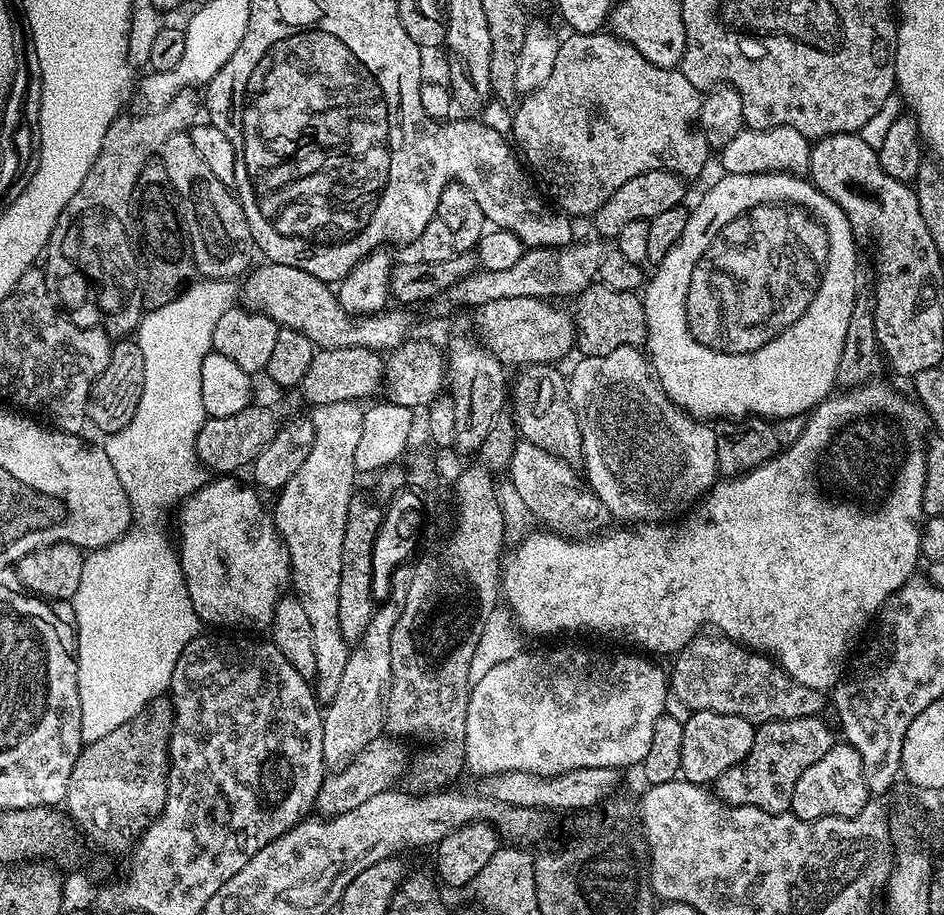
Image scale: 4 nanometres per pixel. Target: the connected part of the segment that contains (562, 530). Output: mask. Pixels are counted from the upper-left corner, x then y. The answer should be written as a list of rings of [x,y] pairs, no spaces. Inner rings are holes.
[[[521,439],[512,450],[506,475],[522,502],[526,502],[529,513],[535,519],[537,516],[545,529],[569,538],[588,538],[609,527],[610,513],[603,502],[585,487],[578,472],[576,477],[572,468],[575,467],[569,461],[560,460],[542,450],[542,446],[534,446],[528,440]]]

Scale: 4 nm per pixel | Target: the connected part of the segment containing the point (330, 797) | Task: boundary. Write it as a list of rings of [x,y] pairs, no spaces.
[[[381,734],[376,739],[373,747],[362,750],[350,766],[346,766],[340,772],[332,772],[325,775],[322,786],[316,795],[315,811],[321,817],[337,816],[338,814],[350,814],[350,810],[358,810],[362,802],[374,798],[374,794],[395,789],[408,764],[408,752],[403,748],[399,739],[388,734]]]

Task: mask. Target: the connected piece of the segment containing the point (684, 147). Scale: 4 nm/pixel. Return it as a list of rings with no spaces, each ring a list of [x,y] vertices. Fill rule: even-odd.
[[[604,30],[590,34],[572,32],[561,39],[558,59],[550,78],[519,101],[516,117],[512,120],[511,139],[523,163],[531,169],[542,188],[544,183],[547,199],[559,211],[572,218],[591,217],[602,202],[622,186],[622,182],[630,182],[630,178],[638,174],[666,170],[691,178],[707,166],[710,149],[697,127],[701,99],[697,88],[686,82],[676,68],[663,68],[646,62],[634,46],[617,36]]]

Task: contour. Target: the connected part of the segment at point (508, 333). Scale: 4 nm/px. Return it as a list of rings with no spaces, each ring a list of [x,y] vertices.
[[[498,298],[498,302],[486,302],[475,313],[478,339],[485,348],[498,358],[505,366],[527,366],[529,364],[555,365],[568,351],[573,351],[576,343],[576,321],[571,311],[563,312],[559,303],[551,299],[539,300],[538,298]]]

